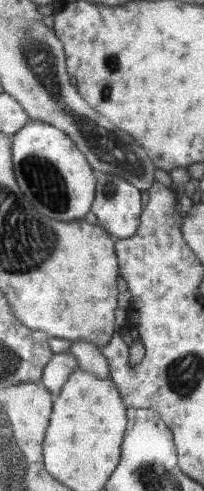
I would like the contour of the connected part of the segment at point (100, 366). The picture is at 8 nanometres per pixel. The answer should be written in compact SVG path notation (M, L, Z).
M79 340L71 342L68 353L74 355L82 371L90 373L90 375L98 379L109 378L110 366L100 351L100 347L94 343Z

